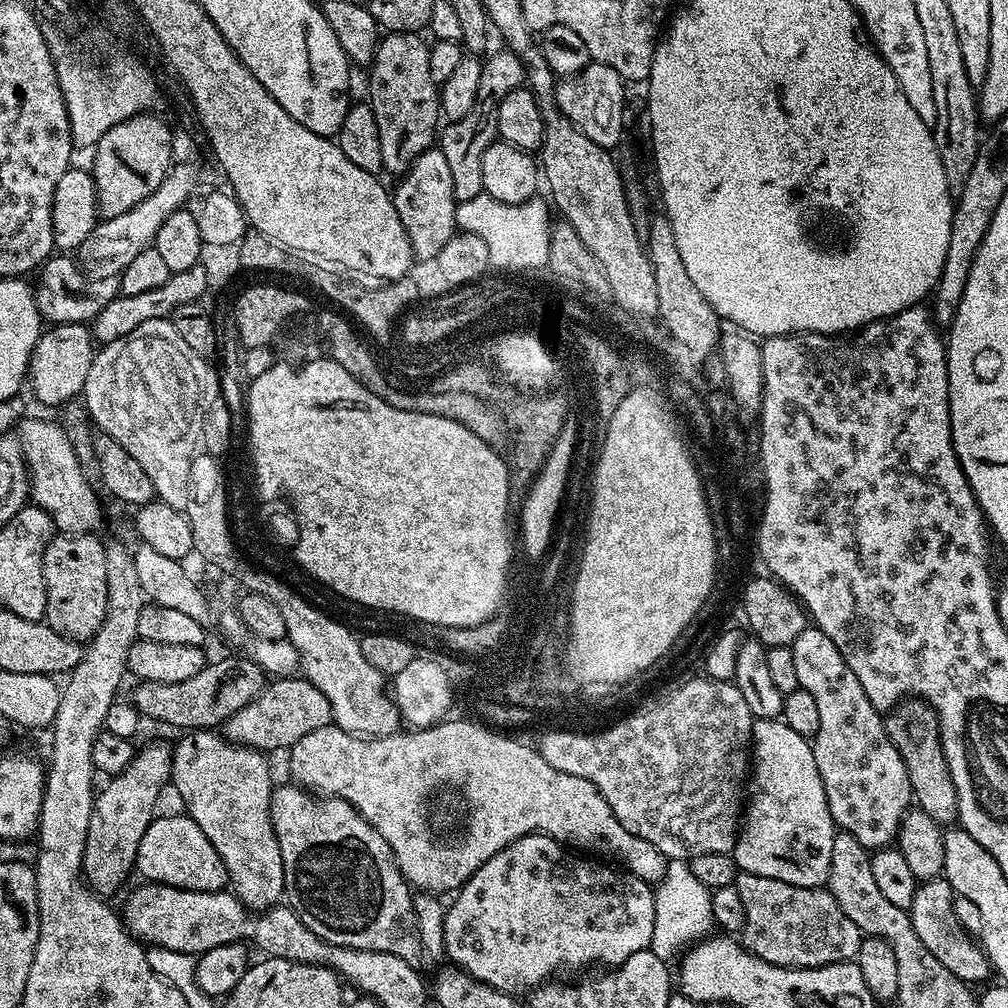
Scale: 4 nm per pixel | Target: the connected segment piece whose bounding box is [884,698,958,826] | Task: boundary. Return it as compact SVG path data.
M908 698L884 716L884 729L898 754L902 754L915 807L930 814L936 824L955 825L958 820L958 790L954 790L954 778L942 750L938 714L925 700Z

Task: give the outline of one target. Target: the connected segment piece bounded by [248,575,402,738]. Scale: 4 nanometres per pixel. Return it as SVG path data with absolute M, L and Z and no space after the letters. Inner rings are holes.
M279 575L272 580L256 580L256 576L248 576L248 590L259 590L266 598L270 598L270 602L274 602L274 606L278 606L278 610L282 610L286 638L300 655L303 679L326 694L335 727L355 736L369 738L393 736L401 731L402 717L395 700L386 691L386 677L374 670L366 658L362 658L362 646L357 633L352 633L347 623L341 622L323 607L315 603L312 605L306 597L299 596L290 585L283 584Z

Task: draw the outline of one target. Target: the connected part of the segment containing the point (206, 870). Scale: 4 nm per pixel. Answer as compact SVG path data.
M160 814L153 819L146 834L142 834L134 868L137 873L144 872L145 881L195 892L218 892L228 884L228 871L222 858L218 858L218 850L210 846L210 838L202 834L202 830L187 814Z

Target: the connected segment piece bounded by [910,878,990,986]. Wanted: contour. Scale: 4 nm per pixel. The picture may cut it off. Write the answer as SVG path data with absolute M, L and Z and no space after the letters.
M937 878L923 881L916 889L910 909L914 934L922 938L922 946L926 946L926 950L930 950L930 954L934 954L934 958L938 958L938 962L942 962L942 966L946 966L946 970L954 974L954 978L969 986L983 985L983 980L990 976L988 956L983 947L973 937L972 941L967 930L960 925L960 920L952 909L952 900L954 901L954 893L947 880Z

